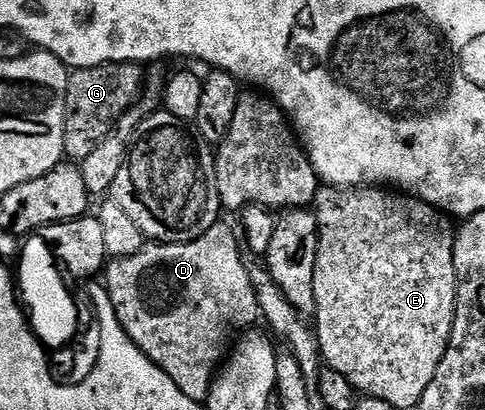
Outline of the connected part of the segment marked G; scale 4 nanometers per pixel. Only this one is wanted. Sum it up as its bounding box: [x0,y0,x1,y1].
[64,62,146,164]

